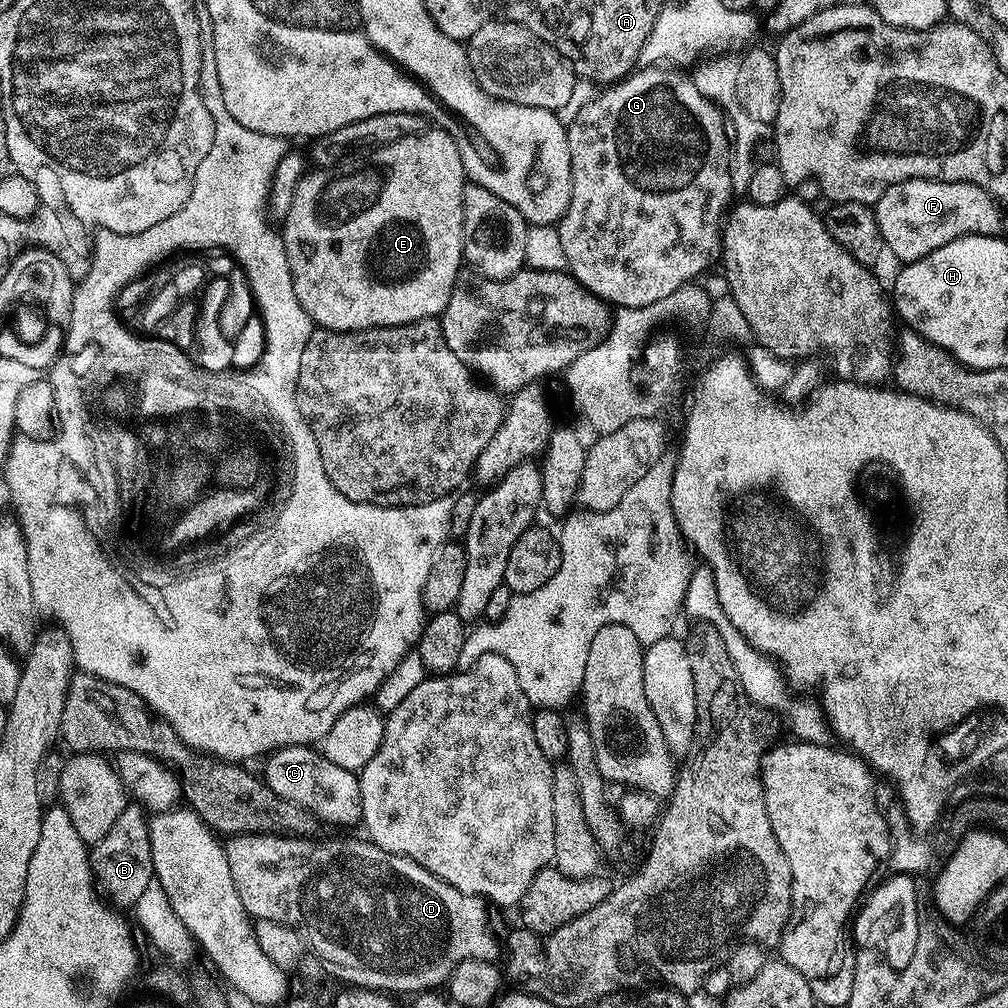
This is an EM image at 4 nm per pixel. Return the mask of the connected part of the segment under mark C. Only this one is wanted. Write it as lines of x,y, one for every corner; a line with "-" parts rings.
303,744
278,748
264,762
262,779
270,786
270,790
274,790
274,794
278,794
278,798
286,798
286,802
294,802
294,806
304,809
309,817
317,816
328,824
359,825
361,823
362,798
356,772
337,766
320,750

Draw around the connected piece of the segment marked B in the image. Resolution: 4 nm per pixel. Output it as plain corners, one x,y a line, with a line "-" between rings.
128,802
116,821
112,823
106,836
100,839
91,851
93,875
101,889
113,898
112,902
115,905
134,907
148,886
148,882
155,877
149,826
150,818
144,806
138,802

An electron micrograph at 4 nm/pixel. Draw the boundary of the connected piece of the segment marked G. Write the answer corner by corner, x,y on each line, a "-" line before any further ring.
644,66
633,71
615,84
597,91
583,104
580,113
567,125
568,145
570,146
570,170
572,171
572,189
570,202
563,218
558,222
562,251
566,253
567,271
588,292
594,293
599,300
609,306
622,308
641,308
658,302
661,298
674,294
683,284
693,283
712,263
717,263
722,252
722,225
729,211
728,199
732,196
732,161
734,148
730,143
730,128
724,125
724,116
713,97
685,74
672,66

